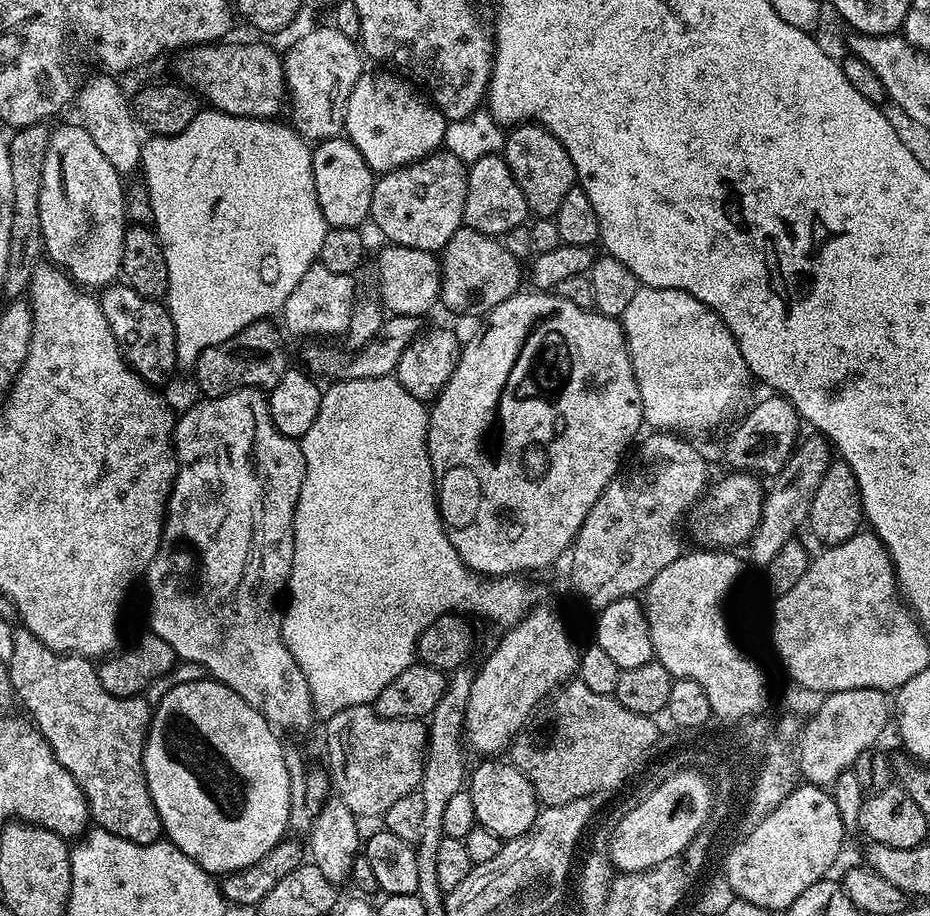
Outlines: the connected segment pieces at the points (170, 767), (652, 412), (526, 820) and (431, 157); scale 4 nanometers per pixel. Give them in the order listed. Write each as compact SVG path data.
M211 678L174 686L174 690L170 690L170 694L166 694L166 698L162 698L162 702L155 705L152 723L148 725L148 740L144 744L144 773L148 789L160 815L160 823L167 839L210 874L217 874L216 872L227 874L254 866L254 862L258 862L258 858L270 854L270 850L274 850L276 843L285 839L288 832L288 815L290 814L290 774L286 774L284 744L275 734L277 735L273 725L265 720L262 713L254 710L254 706L250 706L242 698L238 698L238 694L234 694L234 690L230 690L220 681Z
M641 286L630 301L630 306L626 306L622 327L632 359L634 378L642 394L644 424L650 426L649 429L704 432L722 423L739 406L740 395L750 381L746 358L742 358L742 350L738 350L738 342L734 334L730 334L726 322L722 322L720 315L710 306L681 288Z
M484 758L476 769L470 772L470 791L474 798L476 822L479 827L498 834L507 842L522 835L536 820L538 801L534 786L510 762L504 764L500 758Z
M437 150L431 152L422 160L416 160L412 164L407 164L404 168L395 168L392 172L385 172L372 185L372 211L370 213L371 223L376 223L376 228L385 236L388 244L401 244L407 248L417 248L418 250L426 250L427 252L439 253L450 242L450 238L454 238L454 234L464 224L464 207L466 206L466 186L468 185L468 165L463 164L458 158L454 158L454 154L450 154L447 150Z

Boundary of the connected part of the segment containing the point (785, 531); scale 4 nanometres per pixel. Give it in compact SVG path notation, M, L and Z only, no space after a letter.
M819 434L805 437L792 452L786 466L777 475L765 495L763 514L760 515L759 526L748 543L748 550L754 563L760 568L766 568L769 562L782 550L782 546L793 539L796 530L808 521L810 506L813 504L814 494L825 477L826 470L832 461L832 448L827 440Z

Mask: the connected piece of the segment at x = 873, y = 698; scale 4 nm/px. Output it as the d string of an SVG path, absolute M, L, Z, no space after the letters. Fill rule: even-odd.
M855 688L841 692L829 692L823 697L820 709L812 721L803 725L798 745L799 775L807 783L830 786L838 774L849 771L855 765L862 750L873 747L876 740L890 724L890 700L879 688Z

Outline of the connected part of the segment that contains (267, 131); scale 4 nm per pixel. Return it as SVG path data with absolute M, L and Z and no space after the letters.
M201 110L176 136L156 136L145 143L142 148L143 183L147 187L148 200L153 206L154 231L160 240L160 245L166 258L168 271L168 290L166 293L166 307L170 318L174 322L176 335L176 363L177 365L195 365L196 359L215 344L226 342L238 330L250 326L256 320L266 320L283 309L286 298L302 282L302 274L310 270L310 266L317 263L322 250L322 238L326 238L329 226L324 221L322 206L318 206L318 194L314 190L314 170L312 169L312 148L309 141L296 133L296 129L287 123L276 124L275 119L255 120L245 116L231 116L225 112L215 110Z

